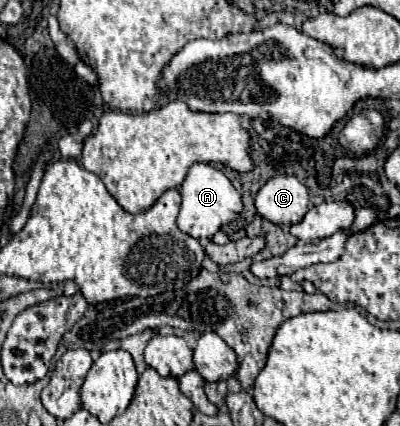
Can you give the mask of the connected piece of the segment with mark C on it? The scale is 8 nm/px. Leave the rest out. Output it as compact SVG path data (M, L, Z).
M274 176L256 194L256 210L274 224L296 224L308 212L308 188L296 176Z

